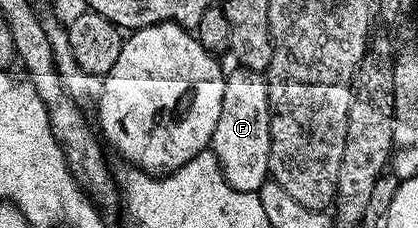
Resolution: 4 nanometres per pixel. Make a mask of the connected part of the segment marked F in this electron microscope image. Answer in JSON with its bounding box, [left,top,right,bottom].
[210,67,270,193]

